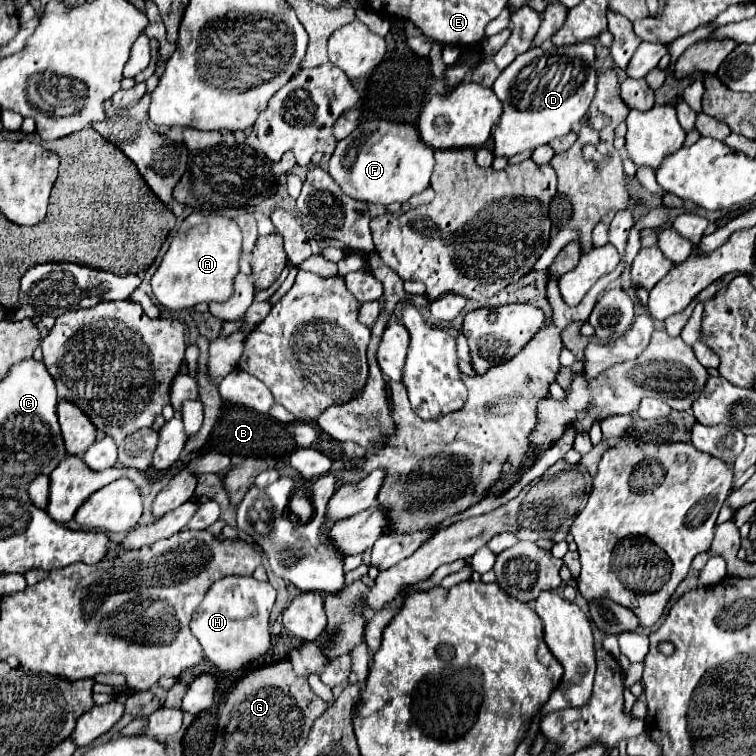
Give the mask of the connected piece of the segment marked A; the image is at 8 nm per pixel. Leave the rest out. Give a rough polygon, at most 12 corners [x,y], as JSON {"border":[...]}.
{"border":[[191,213],[151,287],[169,311],[227,301],[239,273],[233,219]]}

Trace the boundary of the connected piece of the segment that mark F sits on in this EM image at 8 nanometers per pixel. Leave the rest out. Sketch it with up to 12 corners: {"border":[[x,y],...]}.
{"border":[[373,119],[337,143],[345,195],[405,203],[427,189],[433,149],[413,125]]}

